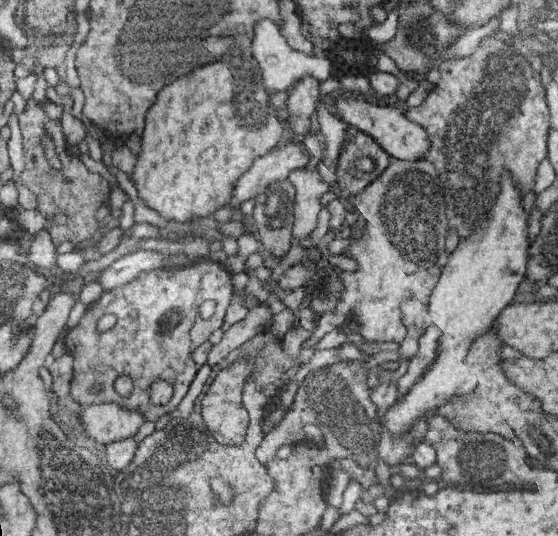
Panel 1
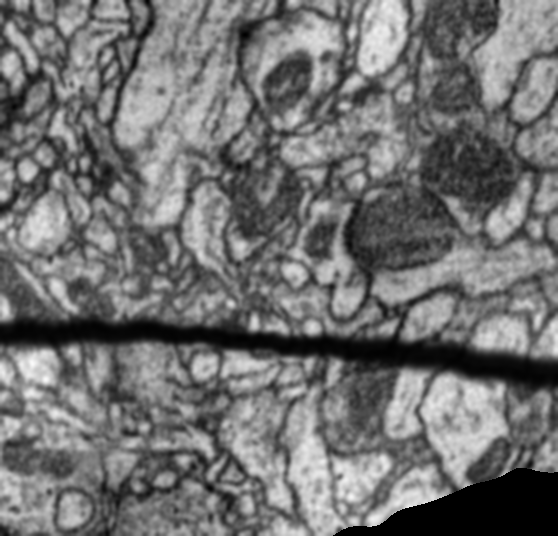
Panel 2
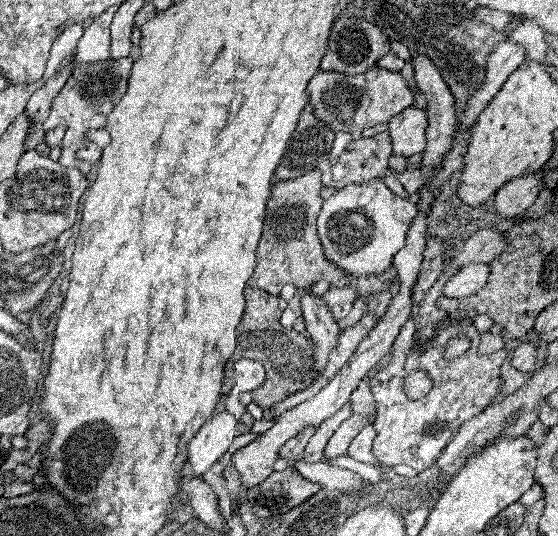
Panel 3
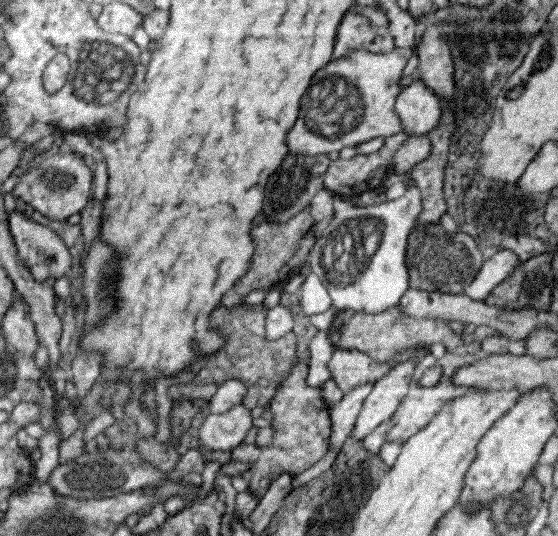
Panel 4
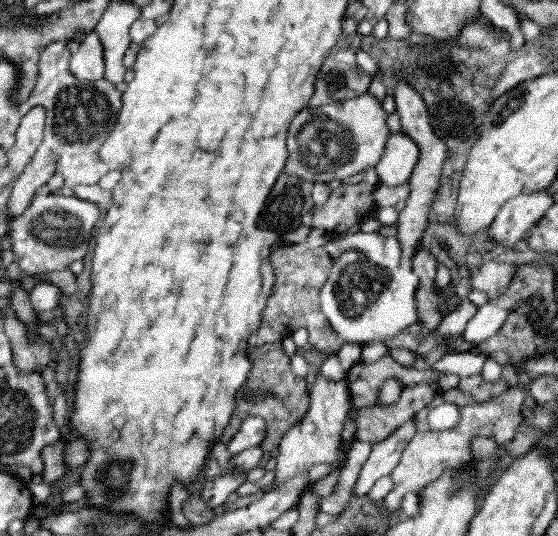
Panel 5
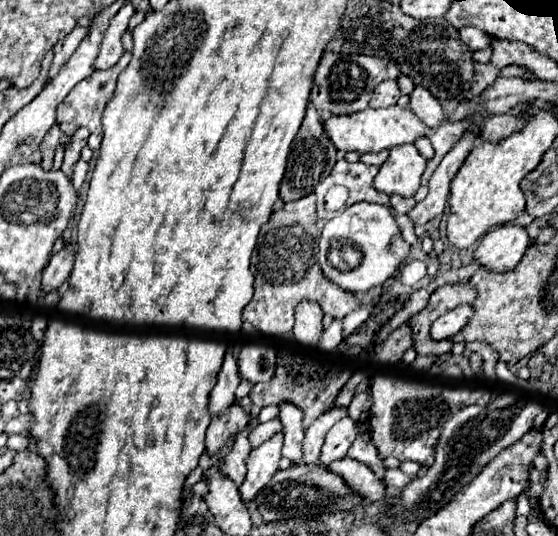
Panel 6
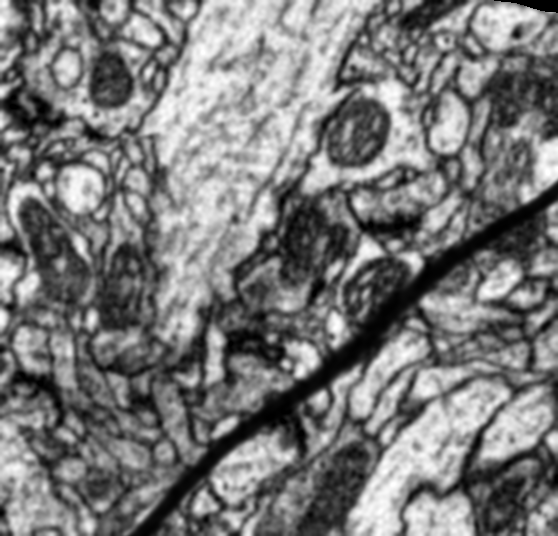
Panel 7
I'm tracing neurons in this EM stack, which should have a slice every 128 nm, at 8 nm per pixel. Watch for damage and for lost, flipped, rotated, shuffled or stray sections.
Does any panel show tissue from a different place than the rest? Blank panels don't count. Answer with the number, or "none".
1

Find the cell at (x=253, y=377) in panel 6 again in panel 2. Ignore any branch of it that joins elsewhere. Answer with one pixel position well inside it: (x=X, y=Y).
(x=203, y=367)

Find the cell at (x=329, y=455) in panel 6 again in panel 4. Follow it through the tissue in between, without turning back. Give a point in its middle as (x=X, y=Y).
(x=386, y=399)

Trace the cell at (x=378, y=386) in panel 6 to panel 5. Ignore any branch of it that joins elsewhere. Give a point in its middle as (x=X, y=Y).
(x=431, y=452)

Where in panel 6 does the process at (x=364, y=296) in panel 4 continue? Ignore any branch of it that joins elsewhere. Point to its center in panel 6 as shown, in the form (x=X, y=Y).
(x=370, y=228)

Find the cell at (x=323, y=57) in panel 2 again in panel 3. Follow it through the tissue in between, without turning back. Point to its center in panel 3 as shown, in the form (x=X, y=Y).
(x=348, y=104)

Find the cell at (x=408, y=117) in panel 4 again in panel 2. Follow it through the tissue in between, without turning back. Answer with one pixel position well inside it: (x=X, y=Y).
(x=384, y=30)

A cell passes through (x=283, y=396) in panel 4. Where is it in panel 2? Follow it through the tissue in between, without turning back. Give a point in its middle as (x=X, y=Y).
(x=249, y=428)

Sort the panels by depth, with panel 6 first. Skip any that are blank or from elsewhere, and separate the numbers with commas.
6, 3, 5, 4, 7, 2

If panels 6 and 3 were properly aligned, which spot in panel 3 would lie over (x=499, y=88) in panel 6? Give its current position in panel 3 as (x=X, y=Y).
(x=501, y=65)

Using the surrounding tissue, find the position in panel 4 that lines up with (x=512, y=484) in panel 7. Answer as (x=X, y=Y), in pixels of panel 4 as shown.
(x=538, y=464)

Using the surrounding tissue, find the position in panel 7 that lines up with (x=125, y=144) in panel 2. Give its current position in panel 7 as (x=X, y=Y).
(x=178, y=155)

